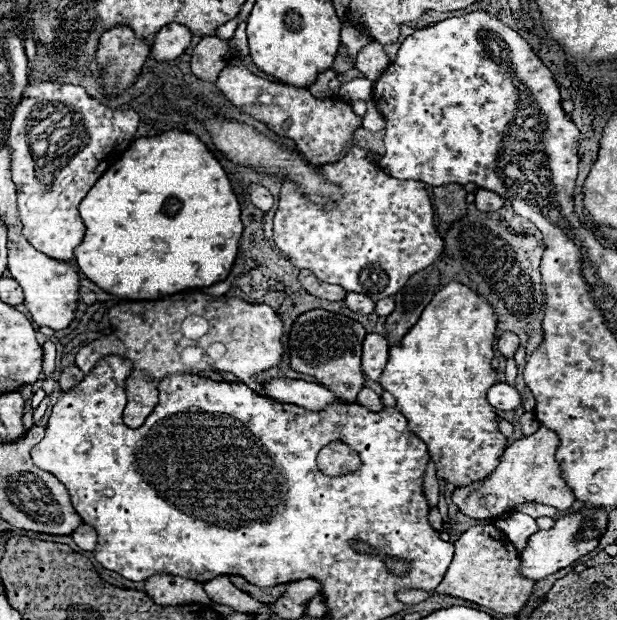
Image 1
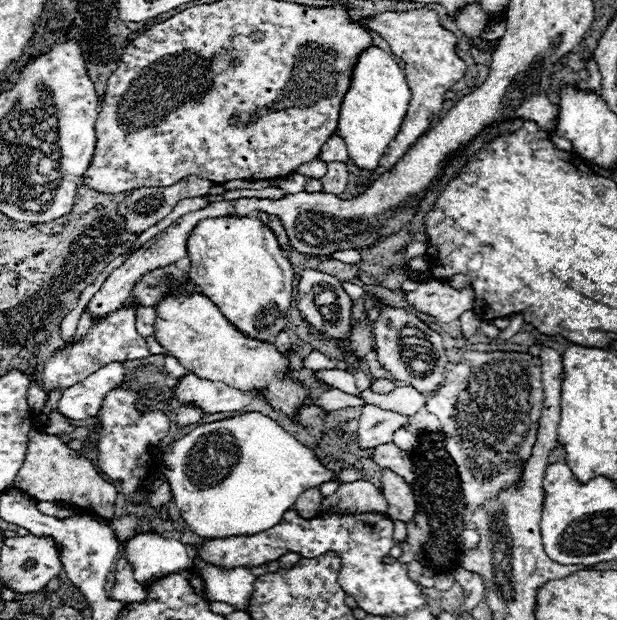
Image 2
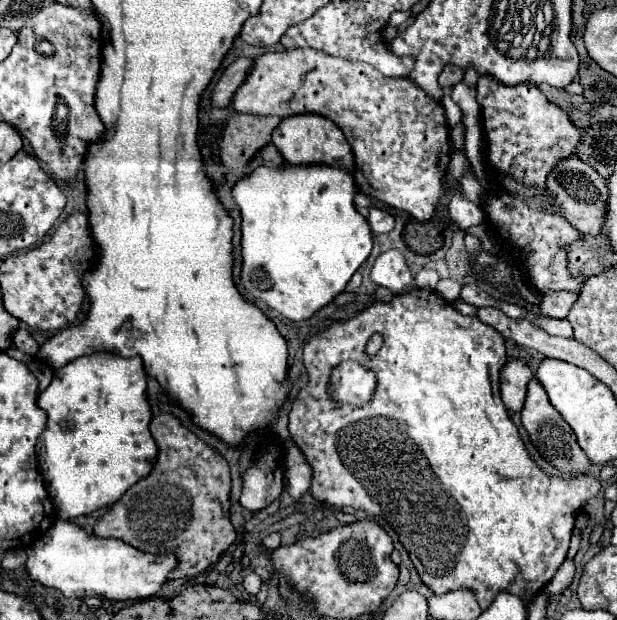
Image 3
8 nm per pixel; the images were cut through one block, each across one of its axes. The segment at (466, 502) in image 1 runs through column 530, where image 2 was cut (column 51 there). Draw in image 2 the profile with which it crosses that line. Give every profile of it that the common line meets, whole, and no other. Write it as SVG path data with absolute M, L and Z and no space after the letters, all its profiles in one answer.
M36 416L32 418L32 430L28 438L30 438L28 454L24 458L24 466L20 468L20 474L16 476L14 488L26 492L36 502L42 502L42 500L44 502L64 502L64 504L72 504L76 508L94 512L102 518L114 516L114 502L118 494L116 486L114 482L104 480L88 458L72 450L60 436L42 432Z

